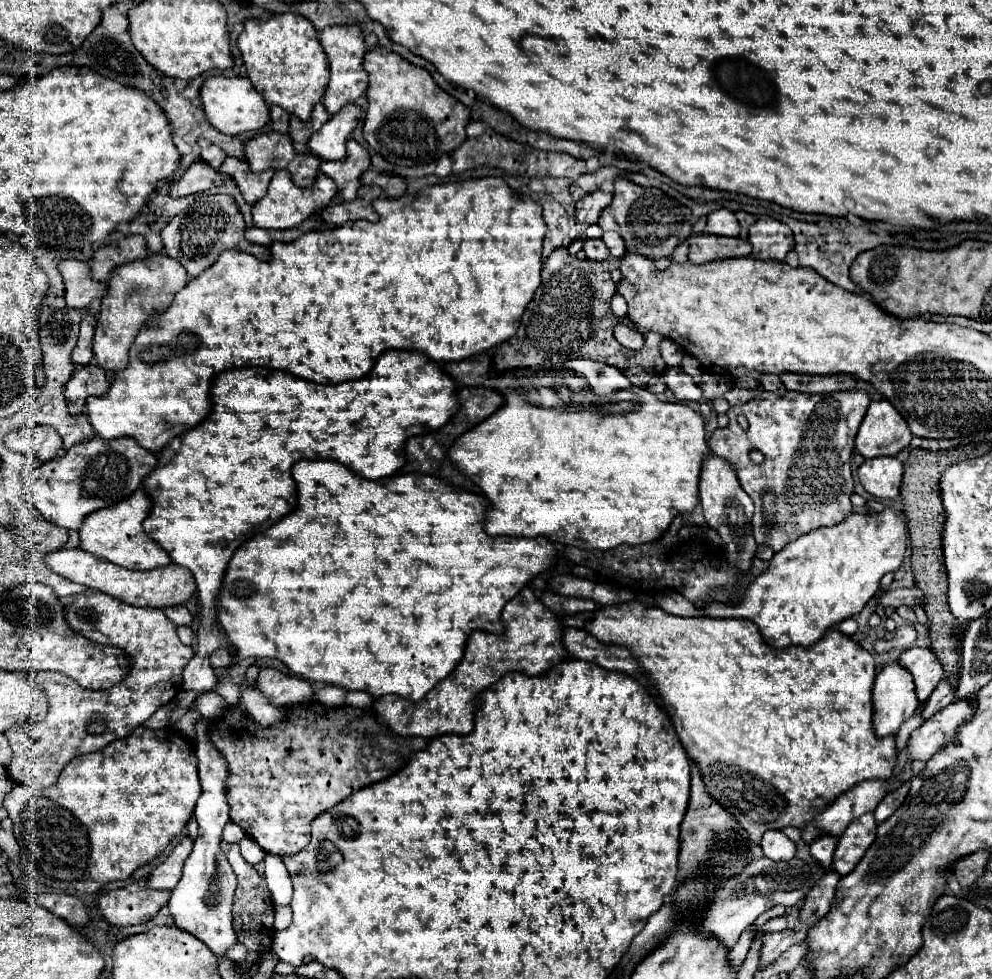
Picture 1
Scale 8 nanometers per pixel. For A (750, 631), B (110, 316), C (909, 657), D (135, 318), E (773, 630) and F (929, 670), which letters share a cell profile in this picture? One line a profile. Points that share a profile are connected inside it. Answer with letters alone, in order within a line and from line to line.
A
B D
C F
E

